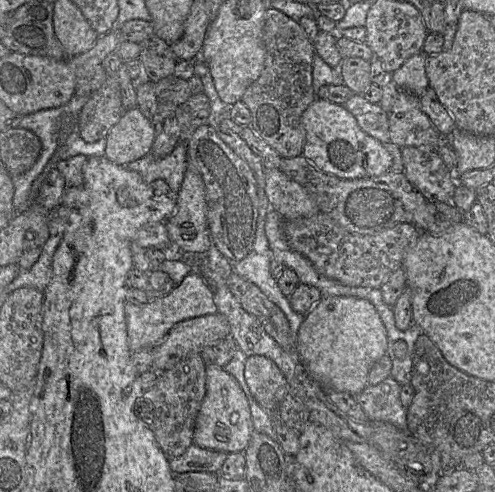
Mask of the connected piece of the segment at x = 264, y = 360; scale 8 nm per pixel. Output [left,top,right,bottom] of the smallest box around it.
[244,356,291,414]

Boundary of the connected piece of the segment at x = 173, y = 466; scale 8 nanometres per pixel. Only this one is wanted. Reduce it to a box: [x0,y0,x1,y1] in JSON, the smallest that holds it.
[170,443,228,474]

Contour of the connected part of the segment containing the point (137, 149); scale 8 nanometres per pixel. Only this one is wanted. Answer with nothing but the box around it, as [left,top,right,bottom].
[105,107,155,166]

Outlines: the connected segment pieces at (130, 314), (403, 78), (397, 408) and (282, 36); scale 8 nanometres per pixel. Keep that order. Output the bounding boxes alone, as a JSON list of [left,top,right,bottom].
[[125,271,218,352],[392,53,429,96],[355,375,407,431],[241,7,316,158]]

